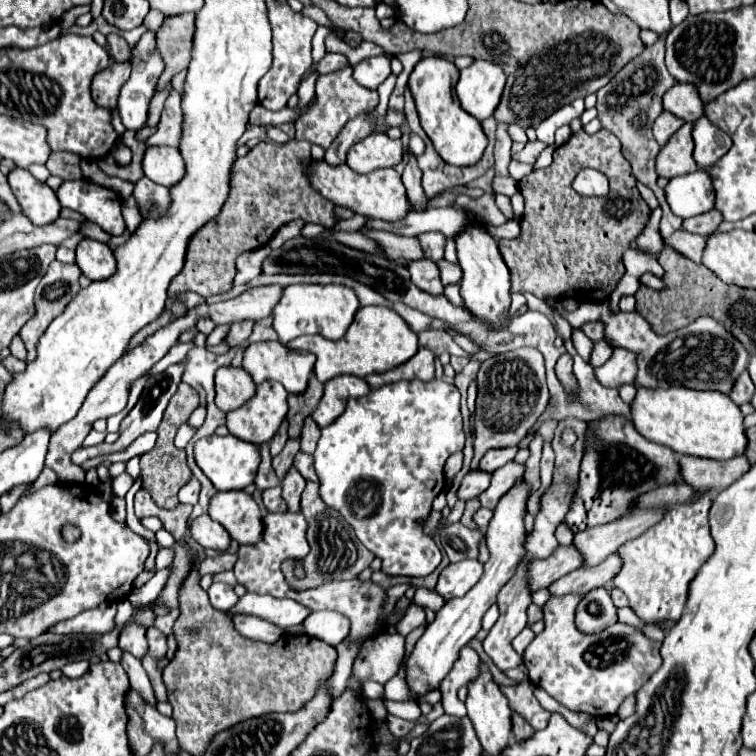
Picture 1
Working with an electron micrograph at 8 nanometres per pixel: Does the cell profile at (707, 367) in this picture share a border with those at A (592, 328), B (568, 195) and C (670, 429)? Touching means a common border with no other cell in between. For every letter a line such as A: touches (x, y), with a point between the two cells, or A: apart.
A: touches (587, 322)
B: touches (594, 301)
C: touches (697, 389)

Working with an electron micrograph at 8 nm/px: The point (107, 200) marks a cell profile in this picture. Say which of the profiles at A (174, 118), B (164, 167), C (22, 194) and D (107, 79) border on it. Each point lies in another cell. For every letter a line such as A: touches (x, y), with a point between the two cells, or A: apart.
A: apart
B: apart
C: touches (58, 199)
D: apart

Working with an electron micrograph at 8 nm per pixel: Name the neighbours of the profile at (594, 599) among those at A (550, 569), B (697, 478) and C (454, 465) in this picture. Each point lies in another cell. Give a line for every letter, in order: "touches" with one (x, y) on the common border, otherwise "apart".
A: apart
B: apart
C: apart

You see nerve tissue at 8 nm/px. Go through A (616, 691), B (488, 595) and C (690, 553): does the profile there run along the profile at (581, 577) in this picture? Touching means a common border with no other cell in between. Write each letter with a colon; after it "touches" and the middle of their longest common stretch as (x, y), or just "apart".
A: touches (567, 593)
B: apart
C: touches (620, 567)

